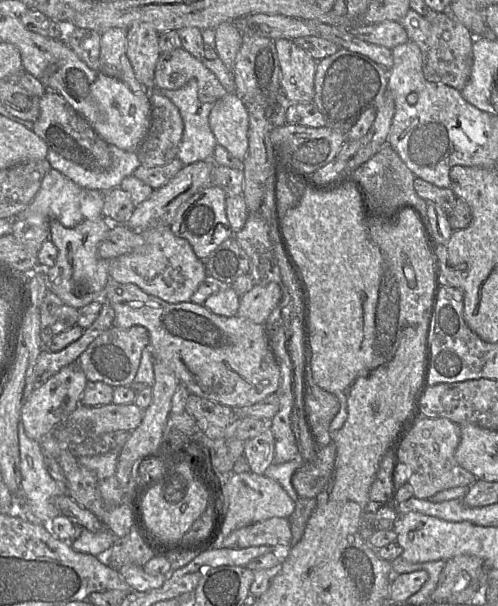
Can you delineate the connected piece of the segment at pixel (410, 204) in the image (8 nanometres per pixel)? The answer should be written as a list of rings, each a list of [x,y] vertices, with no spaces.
[[[386,144],[382,147],[373,157],[362,164],[352,176],[353,178],[349,182],[362,192],[365,216],[373,226],[377,227],[395,222],[402,209],[412,208],[420,218],[422,226],[430,231],[427,218],[428,203],[417,195],[413,187],[416,176],[407,168],[391,146]]]

